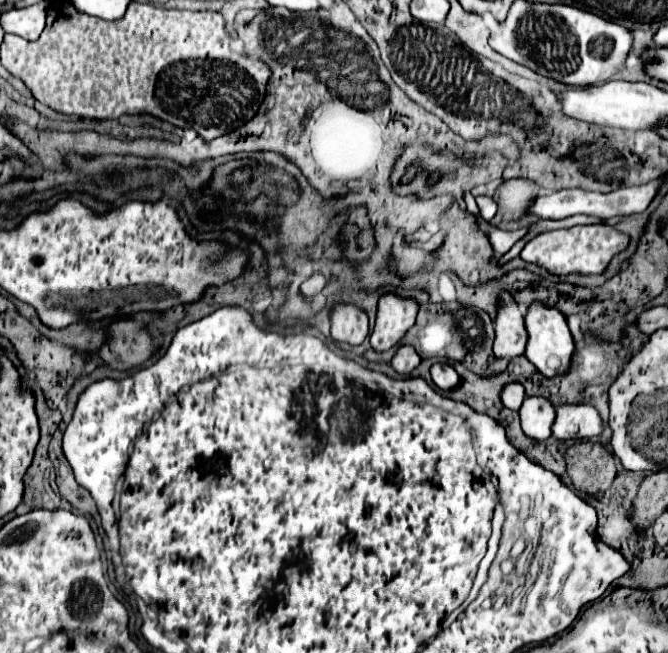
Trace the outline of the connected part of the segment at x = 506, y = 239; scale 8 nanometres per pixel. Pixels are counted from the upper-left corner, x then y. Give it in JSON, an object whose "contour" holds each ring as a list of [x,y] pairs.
{"contour":[[[479,218],[479,224],[481,224],[481,228],[487,232],[487,236],[489,236],[489,240],[491,240],[491,246],[493,246],[493,250],[495,250],[497,256],[503,256],[505,252],[509,252],[509,248],[527,232],[525,228],[519,228],[519,230],[515,230],[515,232],[499,230],[499,228],[493,228],[493,226],[485,224],[481,218]]]}

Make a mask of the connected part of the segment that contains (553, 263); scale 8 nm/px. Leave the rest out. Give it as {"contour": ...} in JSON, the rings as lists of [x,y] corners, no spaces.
{"contour":[[[593,224],[593,226],[573,226],[567,230],[553,230],[543,232],[529,240],[525,248],[521,250],[521,258],[535,262],[543,268],[547,268],[553,274],[569,274],[569,272],[583,272],[583,274],[601,274],[609,260],[625,250],[627,236],[605,226],[605,224]]]}

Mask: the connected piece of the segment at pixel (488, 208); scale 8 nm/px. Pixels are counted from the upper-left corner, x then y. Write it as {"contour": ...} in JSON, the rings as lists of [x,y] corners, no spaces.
{"contour":[[[479,196],[475,198],[480,214],[485,221],[490,221],[497,213],[496,202],[488,196]]]}

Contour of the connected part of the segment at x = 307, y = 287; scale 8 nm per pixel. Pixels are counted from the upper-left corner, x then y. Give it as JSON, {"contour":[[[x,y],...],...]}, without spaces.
{"contour":[[[313,274],[313,276],[309,276],[303,284],[301,284],[301,292],[305,294],[305,296],[313,296],[313,294],[317,294],[323,286],[325,286],[325,276],[323,274]]]}

